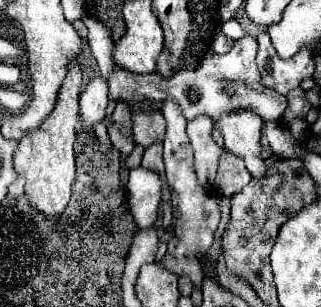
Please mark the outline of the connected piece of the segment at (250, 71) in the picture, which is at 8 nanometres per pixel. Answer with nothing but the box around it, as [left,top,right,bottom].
[110,35,288,121]

